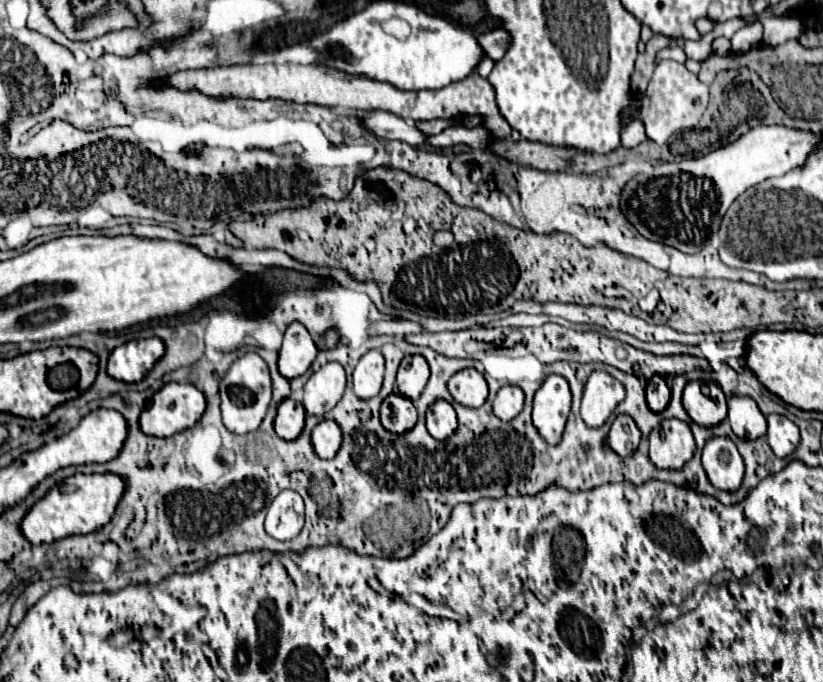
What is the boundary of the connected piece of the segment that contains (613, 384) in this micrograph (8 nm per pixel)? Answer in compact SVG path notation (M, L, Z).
M595 371L589 377L581 399L581 417L587 427L601 427L615 411L615 407L623 401L623 397L623 385L617 379L613 379L605 371Z

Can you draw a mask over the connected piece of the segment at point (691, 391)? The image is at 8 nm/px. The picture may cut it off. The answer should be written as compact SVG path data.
M699 381L687 383L683 391L683 407L689 417L701 427L715 427L727 417L727 399L719 385L707 383L709 395L703 393L703 385Z

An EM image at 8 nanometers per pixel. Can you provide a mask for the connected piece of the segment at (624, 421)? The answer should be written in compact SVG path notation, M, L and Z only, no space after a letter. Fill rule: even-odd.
M617 417L615 423L613 423L613 427L611 427L611 431L609 431L609 445L611 445L619 455L623 455L623 457L631 453L631 449L629 449L629 436L632 446L633 442L641 442L642 434L637 425L634 427L635 429L630 429L629 433L623 431L623 425L631 425L631 423L633 423L633 421L631 421L629 417ZM637 437L640 437L639 441L636 440Z

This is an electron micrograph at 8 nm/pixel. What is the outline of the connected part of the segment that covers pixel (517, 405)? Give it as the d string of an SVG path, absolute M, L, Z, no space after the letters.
M505 385L497 391L497 397L493 401L493 413L501 421L511 421L513 417L517 417L521 413L523 399L525 399L525 393L521 387Z

